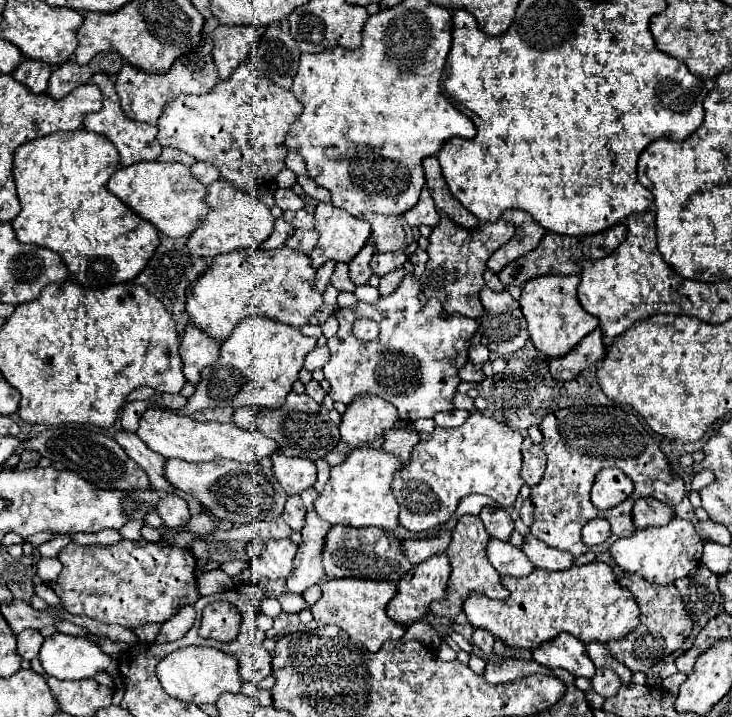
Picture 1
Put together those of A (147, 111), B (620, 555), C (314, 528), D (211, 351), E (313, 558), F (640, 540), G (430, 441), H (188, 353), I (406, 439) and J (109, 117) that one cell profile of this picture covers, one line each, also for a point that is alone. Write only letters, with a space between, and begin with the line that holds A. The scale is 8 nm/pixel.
A
B F
C E
D H
G
I
J

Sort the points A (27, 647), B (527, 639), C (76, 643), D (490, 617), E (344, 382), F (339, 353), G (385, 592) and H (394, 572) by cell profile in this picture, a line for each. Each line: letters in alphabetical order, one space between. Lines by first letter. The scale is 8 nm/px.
A
B D
C
E F
G
H

